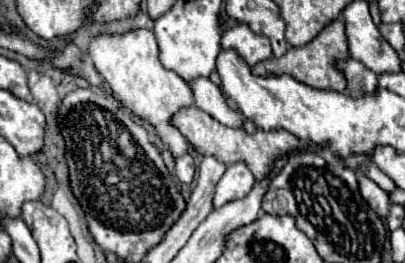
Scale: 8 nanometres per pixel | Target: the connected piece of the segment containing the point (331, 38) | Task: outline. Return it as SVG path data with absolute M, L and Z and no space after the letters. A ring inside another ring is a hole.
M338 17L332 21L314 41L310 41L304 47L290 47L280 59L266 59L260 61L256 67L252 67L252 73L258 77L268 77L268 75L292 75L296 81L310 85L314 89L332 89L332 91L344 91L346 89L346 79L344 73L336 67L340 59L348 59L348 39L346 39L346 27L344 19Z

